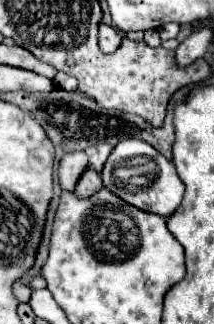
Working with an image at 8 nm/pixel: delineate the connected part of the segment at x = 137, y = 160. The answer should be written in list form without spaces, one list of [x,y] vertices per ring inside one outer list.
[[[127,139],[121,141],[109,155],[103,171],[103,185],[107,189],[111,189],[115,195],[119,195],[123,201],[127,201],[129,205],[135,205],[143,211],[151,211],[157,215],[171,215],[181,199],[183,199],[183,191],[185,185],[179,179],[175,165],[171,161],[167,161],[157,149],[153,149],[149,143],[139,141],[139,139]]]

